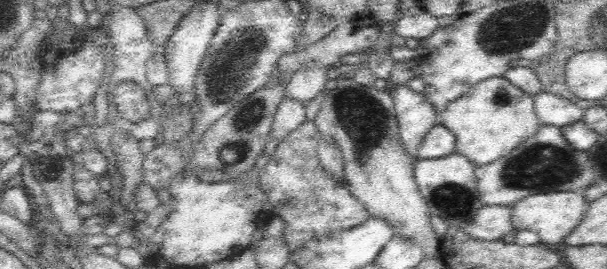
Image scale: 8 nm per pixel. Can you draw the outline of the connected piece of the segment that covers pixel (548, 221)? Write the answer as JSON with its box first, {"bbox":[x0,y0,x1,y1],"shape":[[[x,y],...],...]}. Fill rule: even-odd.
{"bbox":[511,191,587,245],"shape":[[[555,191],[555,193],[537,193],[527,195],[511,207],[511,223],[517,231],[527,229],[535,231],[541,239],[541,245],[559,245],[575,227],[581,223],[583,213],[587,211],[587,201],[575,191]]]}

